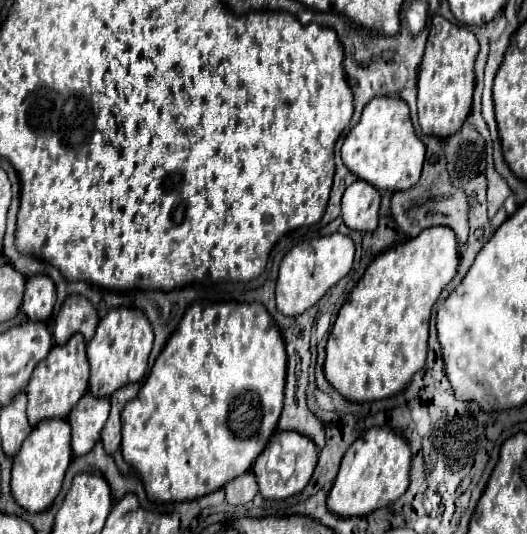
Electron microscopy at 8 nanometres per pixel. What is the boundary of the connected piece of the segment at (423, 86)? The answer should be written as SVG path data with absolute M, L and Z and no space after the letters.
M442 16L432 18L426 52L418 74L418 124L424 134L448 138L460 130L472 108L474 64L480 46L470 30L460 28Z

